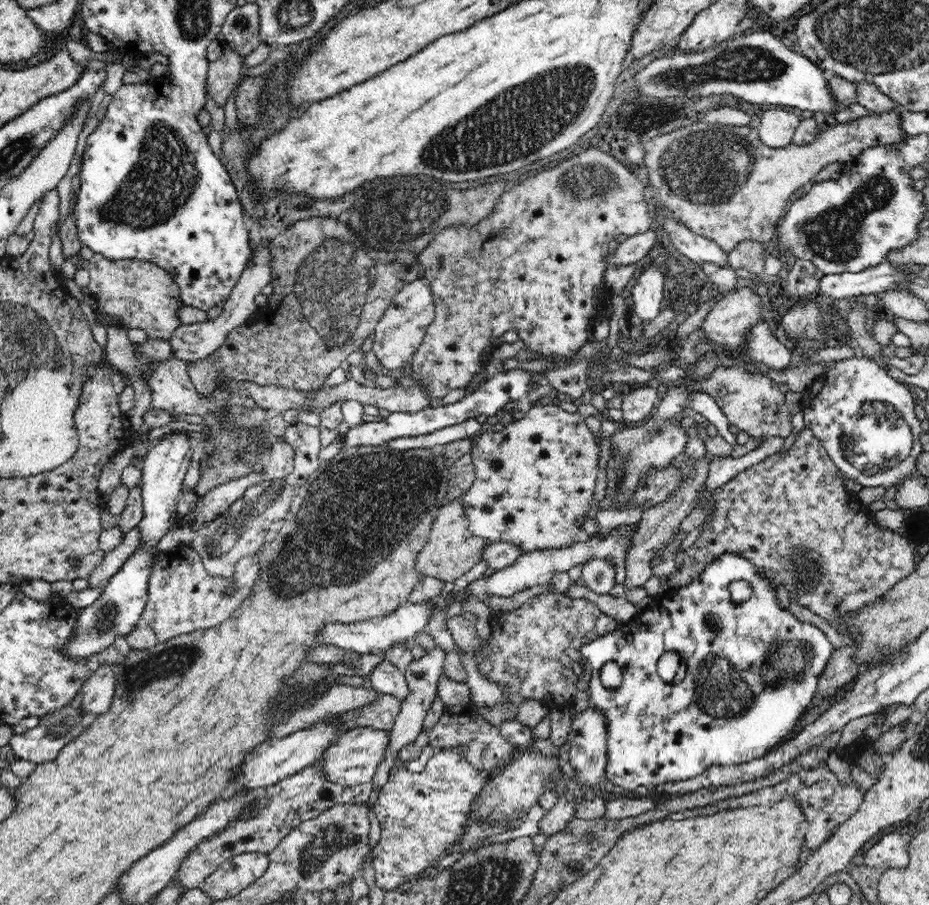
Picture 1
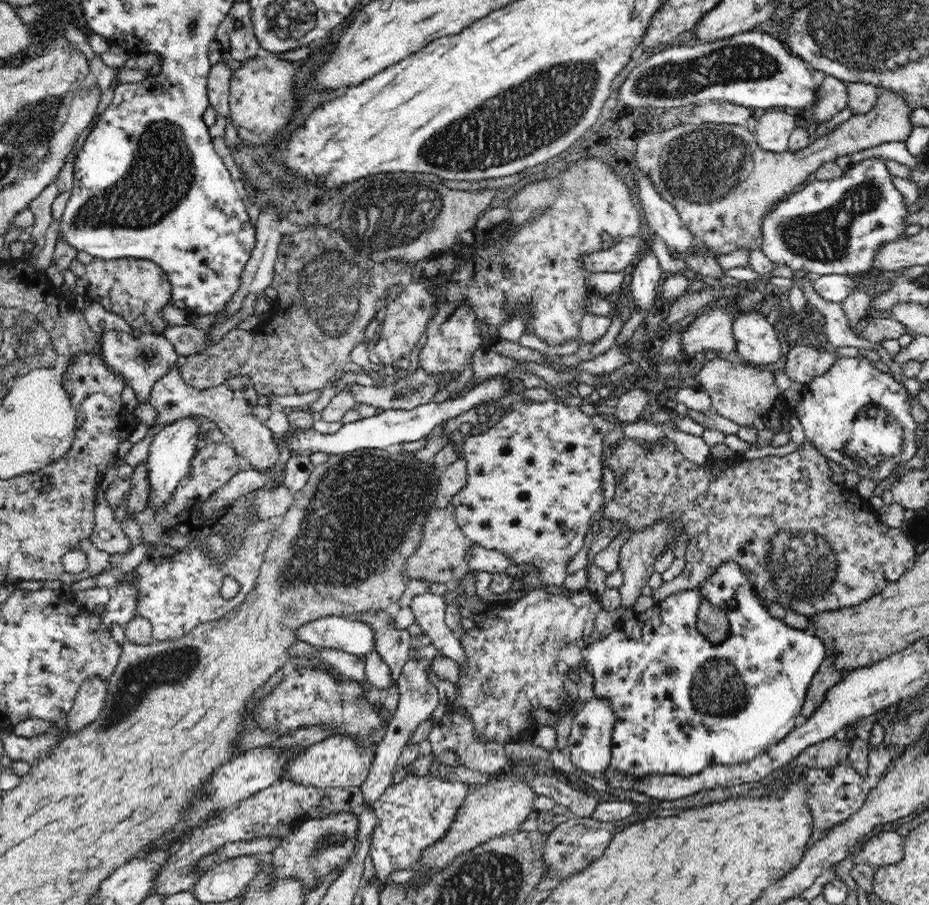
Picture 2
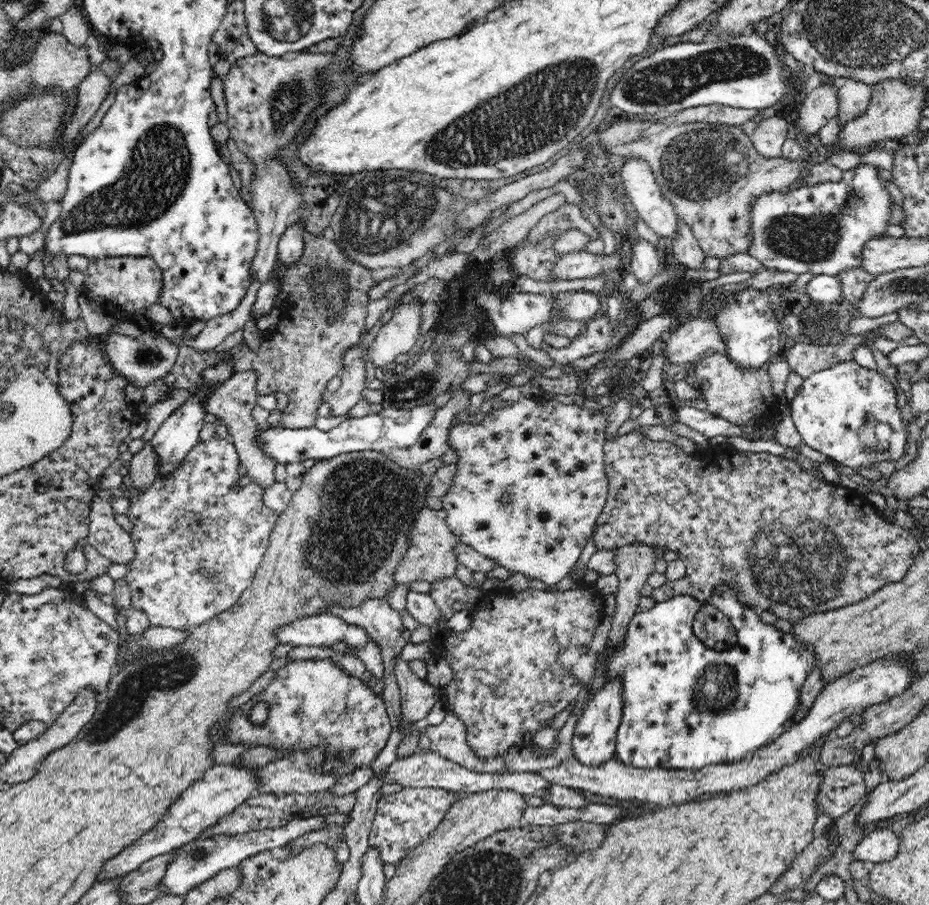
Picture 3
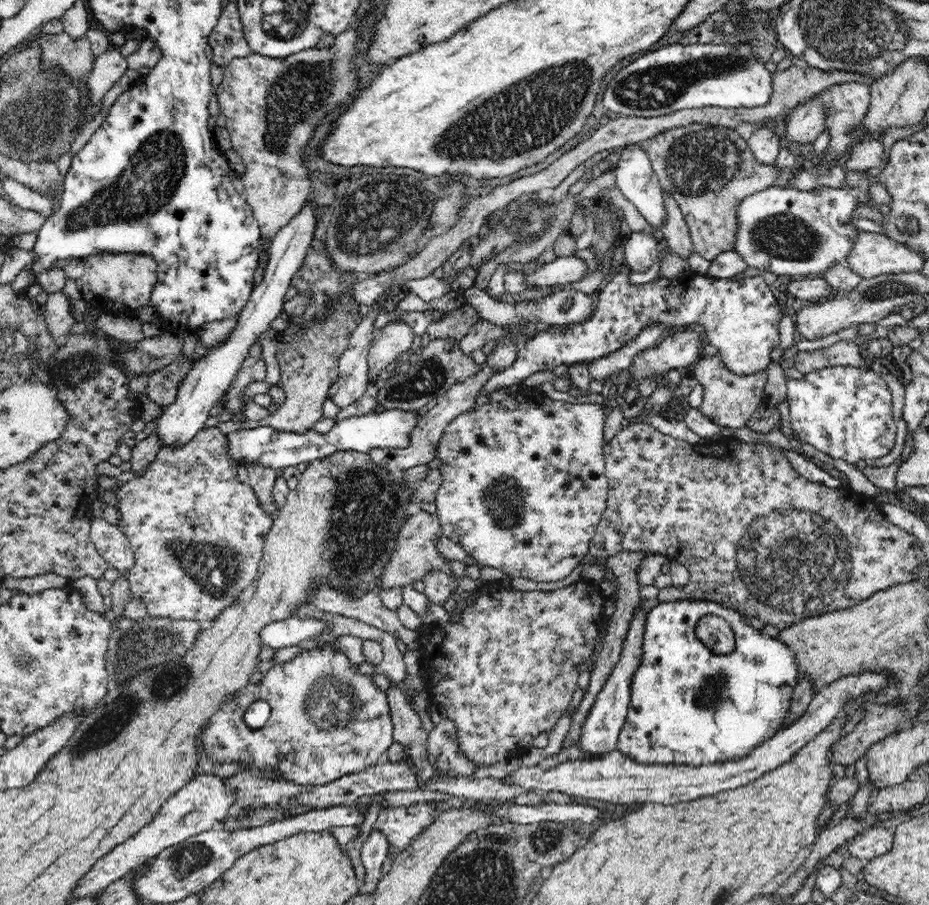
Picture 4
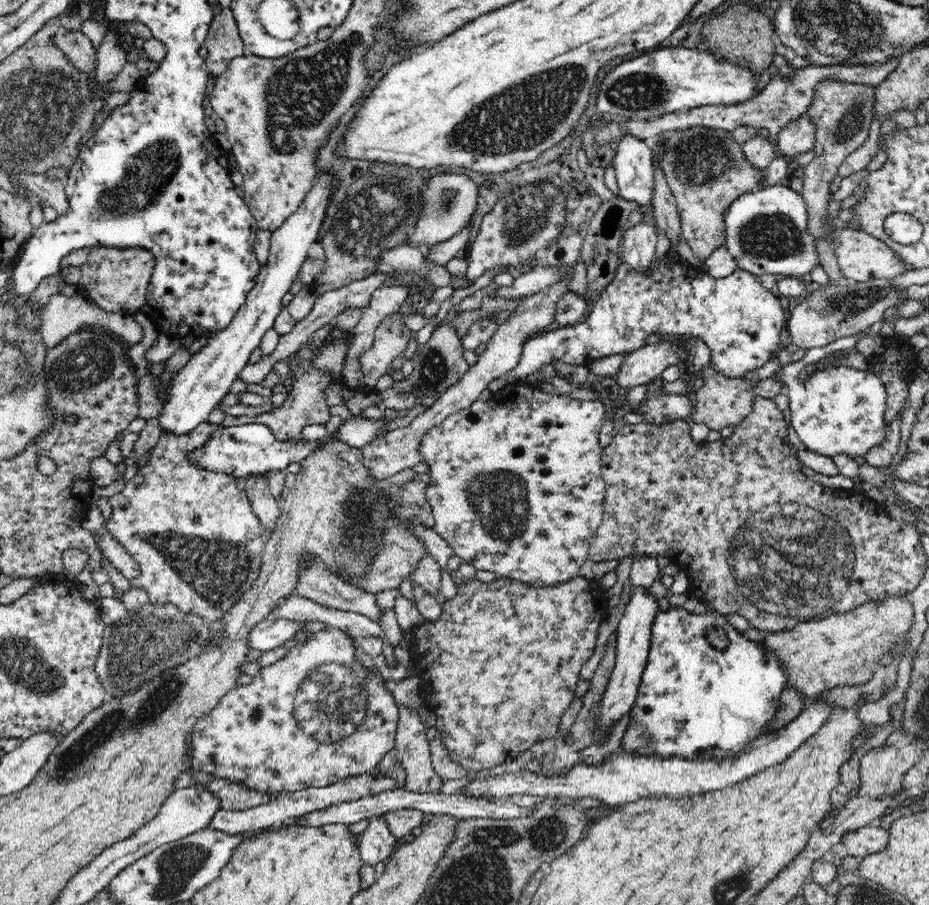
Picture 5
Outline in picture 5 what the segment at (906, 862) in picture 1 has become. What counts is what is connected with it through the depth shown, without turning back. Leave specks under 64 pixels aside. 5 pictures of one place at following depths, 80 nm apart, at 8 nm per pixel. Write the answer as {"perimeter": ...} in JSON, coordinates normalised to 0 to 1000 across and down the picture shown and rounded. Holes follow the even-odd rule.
{"perimeter":[[[942,909],[926,918],[911,920],[905,928],[913,939],[913,945],[925,949],[945,944],[944,941],[954,937],[956,929],[957,919]]]}

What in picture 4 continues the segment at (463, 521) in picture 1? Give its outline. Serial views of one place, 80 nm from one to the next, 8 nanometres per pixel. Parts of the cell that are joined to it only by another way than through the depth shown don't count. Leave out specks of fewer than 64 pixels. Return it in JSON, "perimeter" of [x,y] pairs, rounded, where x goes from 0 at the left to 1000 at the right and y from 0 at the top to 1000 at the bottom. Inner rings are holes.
{"perimeter":[[[454,564],[447,569],[441,569],[427,592],[425,612],[413,627],[413,636],[411,636],[409,649],[411,651],[428,648],[435,650],[448,642],[455,641],[466,630],[485,634],[484,619],[473,607],[473,597],[476,592],[477,586],[470,567],[463,568]]]}

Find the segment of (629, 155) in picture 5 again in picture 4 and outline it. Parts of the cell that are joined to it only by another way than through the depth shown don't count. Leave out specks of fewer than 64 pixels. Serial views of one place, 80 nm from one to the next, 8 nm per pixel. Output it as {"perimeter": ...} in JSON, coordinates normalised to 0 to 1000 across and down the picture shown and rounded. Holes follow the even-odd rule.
{"perimeter":[[[676,160],[668,168],[664,185],[660,186],[665,207],[703,252],[716,249],[717,231],[714,210],[698,175],[687,160]]]}

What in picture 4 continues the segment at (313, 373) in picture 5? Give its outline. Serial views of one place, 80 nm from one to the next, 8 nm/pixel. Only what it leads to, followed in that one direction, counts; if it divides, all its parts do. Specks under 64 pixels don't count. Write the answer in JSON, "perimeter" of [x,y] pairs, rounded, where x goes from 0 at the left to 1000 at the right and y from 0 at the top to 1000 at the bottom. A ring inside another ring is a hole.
{"perimeter":[[[347,266],[347,271],[344,271],[342,274],[338,274],[336,271],[330,276],[330,281],[328,283],[327,290],[323,292],[323,296],[319,298],[319,303],[314,305],[314,309],[312,309],[312,316],[315,316],[320,319],[321,327],[328,327],[328,329],[332,329],[332,337],[328,341],[328,345],[325,347],[325,350],[314,350],[310,349],[311,359],[310,361],[304,366],[299,367],[299,375],[298,375],[298,385],[297,385],[297,394],[301,404],[301,421],[296,424],[296,427],[300,427],[306,433],[307,433],[307,444],[302,450],[299,450],[296,456],[293,459],[288,459],[283,464],[273,465],[267,463],[266,465],[263,465],[262,467],[252,467],[250,465],[244,466],[236,466],[234,472],[238,476],[239,482],[245,484],[248,480],[251,480],[252,477],[259,476],[260,474],[270,474],[276,472],[293,472],[296,473],[299,476],[308,476],[308,477],[319,477],[319,478],[327,478],[332,475],[335,475],[340,466],[350,466],[349,457],[347,456],[347,446],[349,446],[349,442],[352,440],[352,433],[353,429],[355,429],[355,425],[358,423],[363,423],[365,420],[365,393],[372,388],[372,385],[375,385],[377,380],[377,376],[379,376],[379,371],[381,367],[383,366],[383,362],[390,358],[390,354],[392,354],[392,349],[388,346],[386,339],[389,335],[385,335],[383,330],[381,330],[380,323],[378,322],[381,318],[381,315],[385,313],[388,309],[390,309],[390,306],[385,305],[384,301],[368,301],[363,294],[361,294],[361,291],[358,287],[354,284],[354,278],[352,275],[352,272],[350,271],[350,266]]]}

